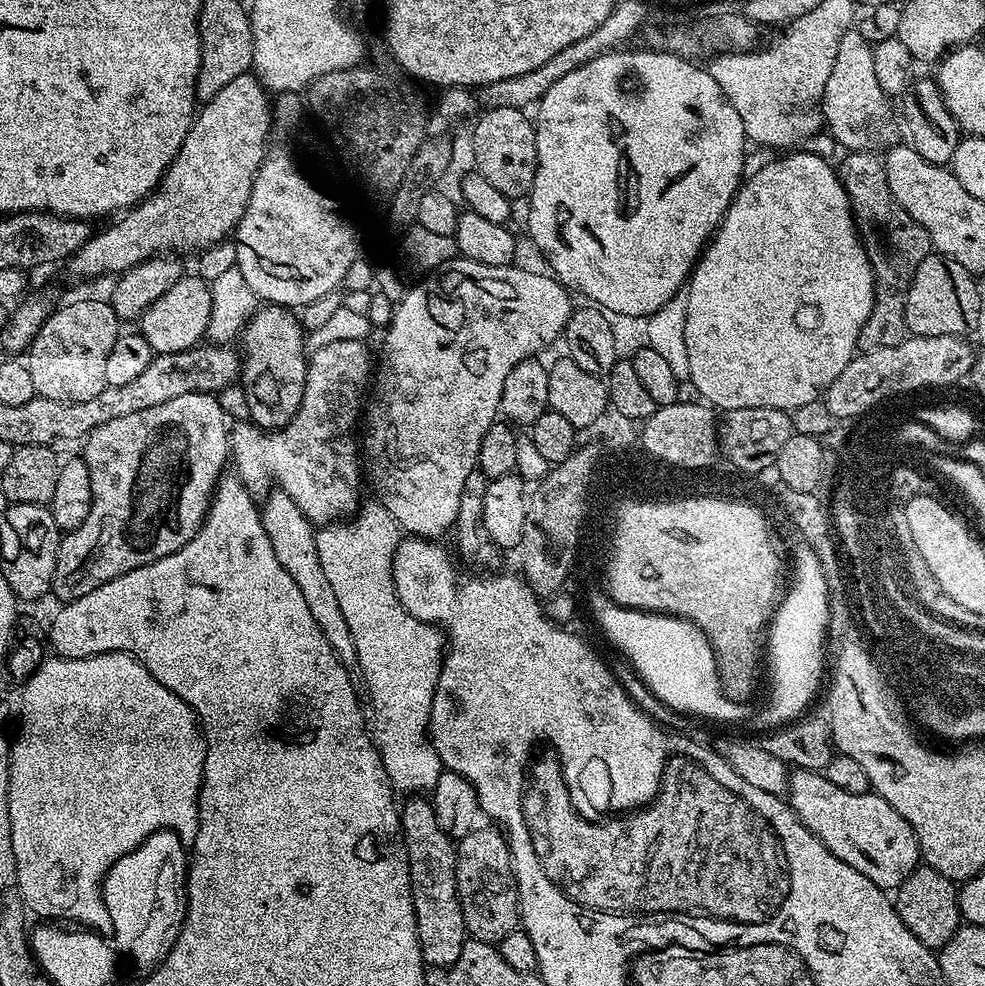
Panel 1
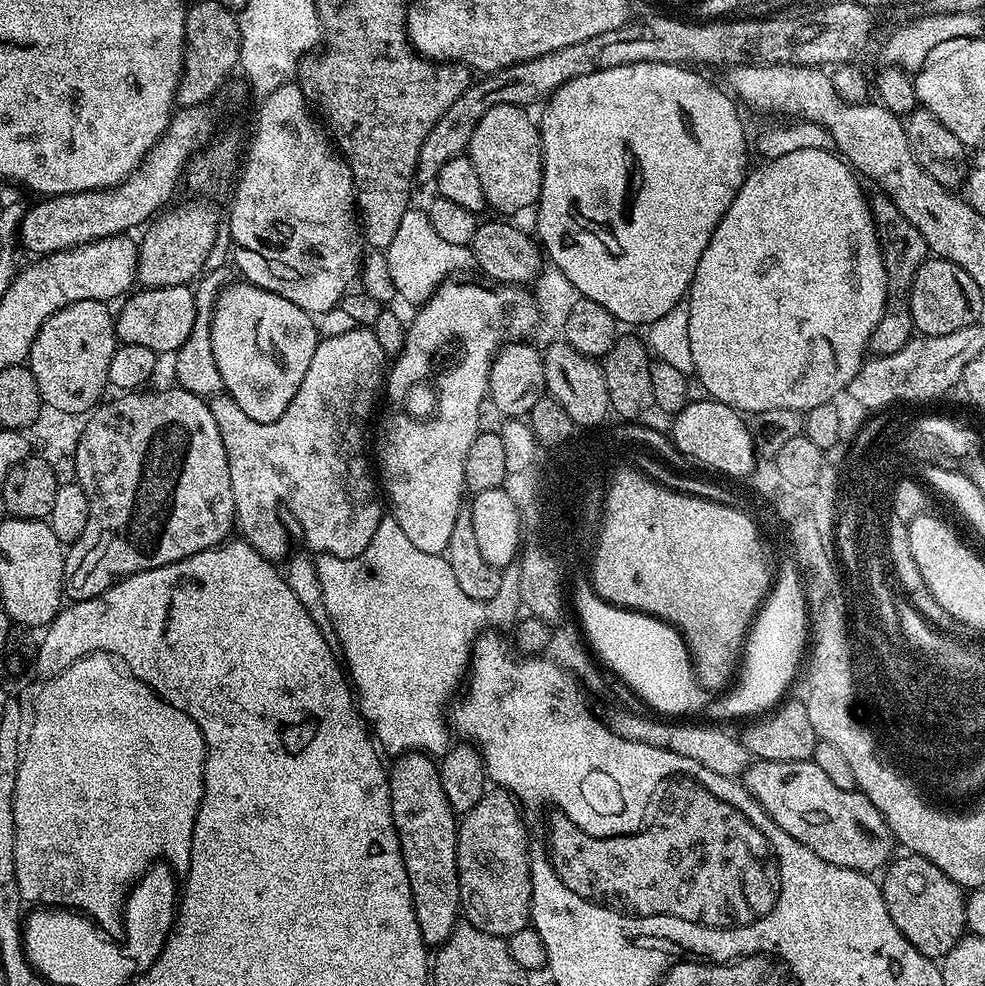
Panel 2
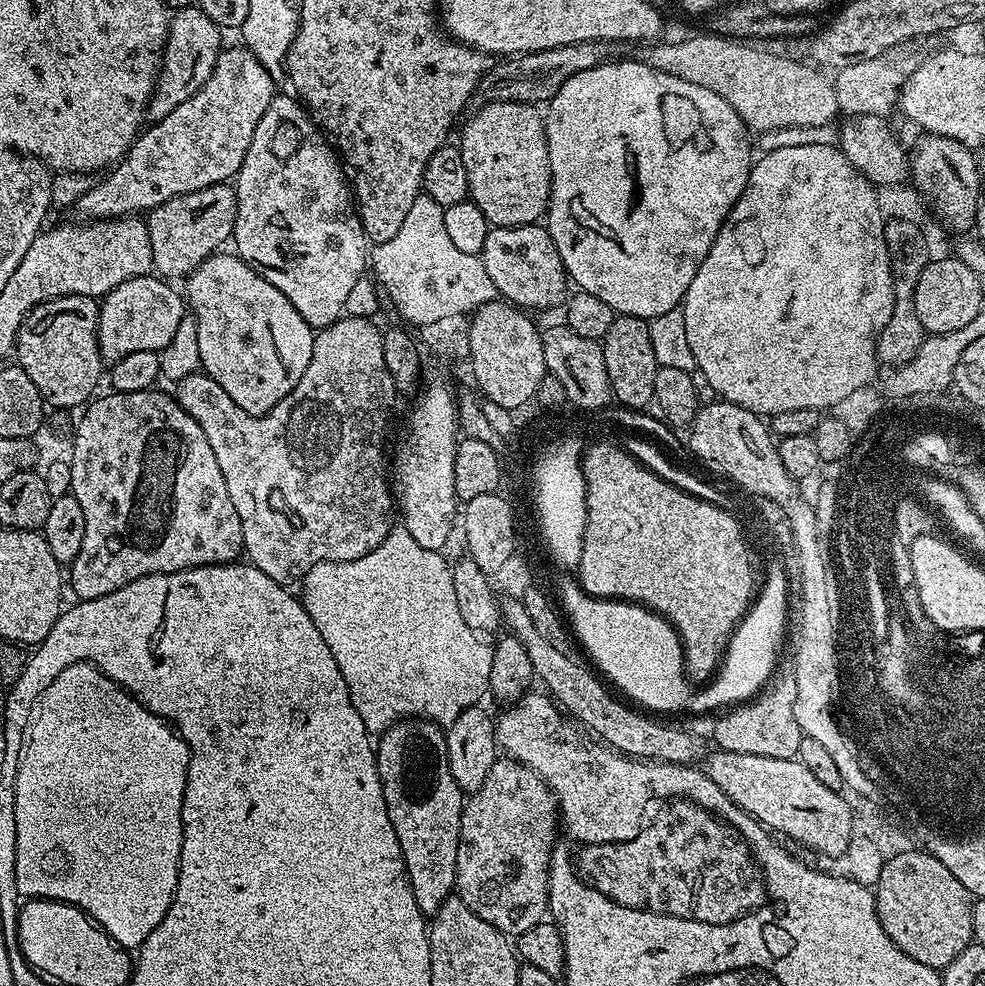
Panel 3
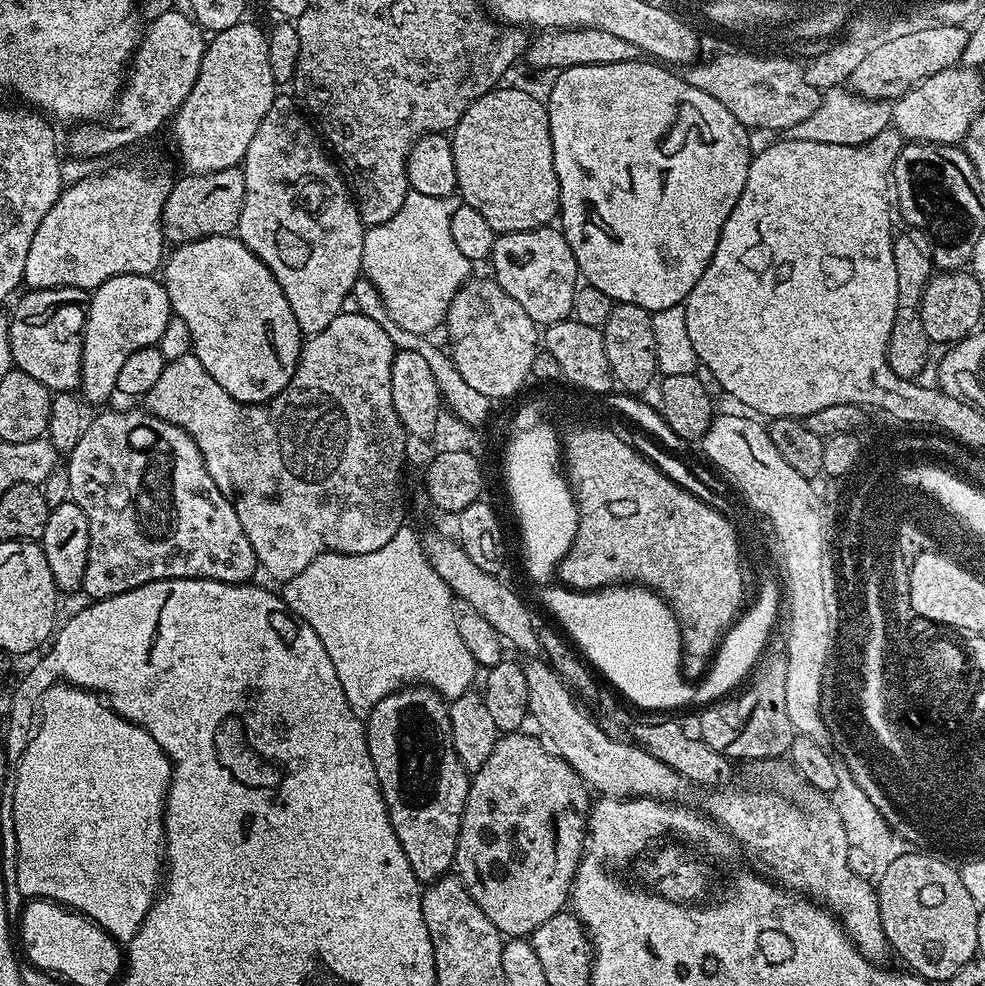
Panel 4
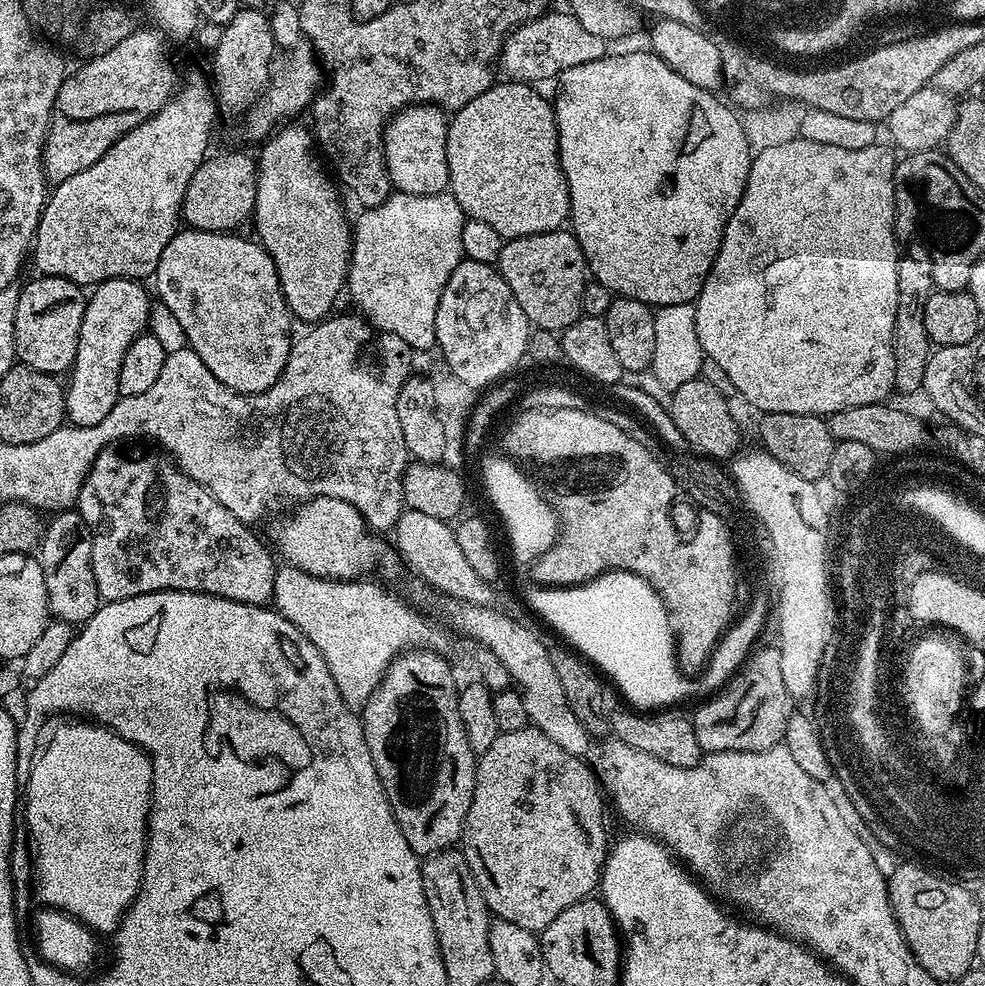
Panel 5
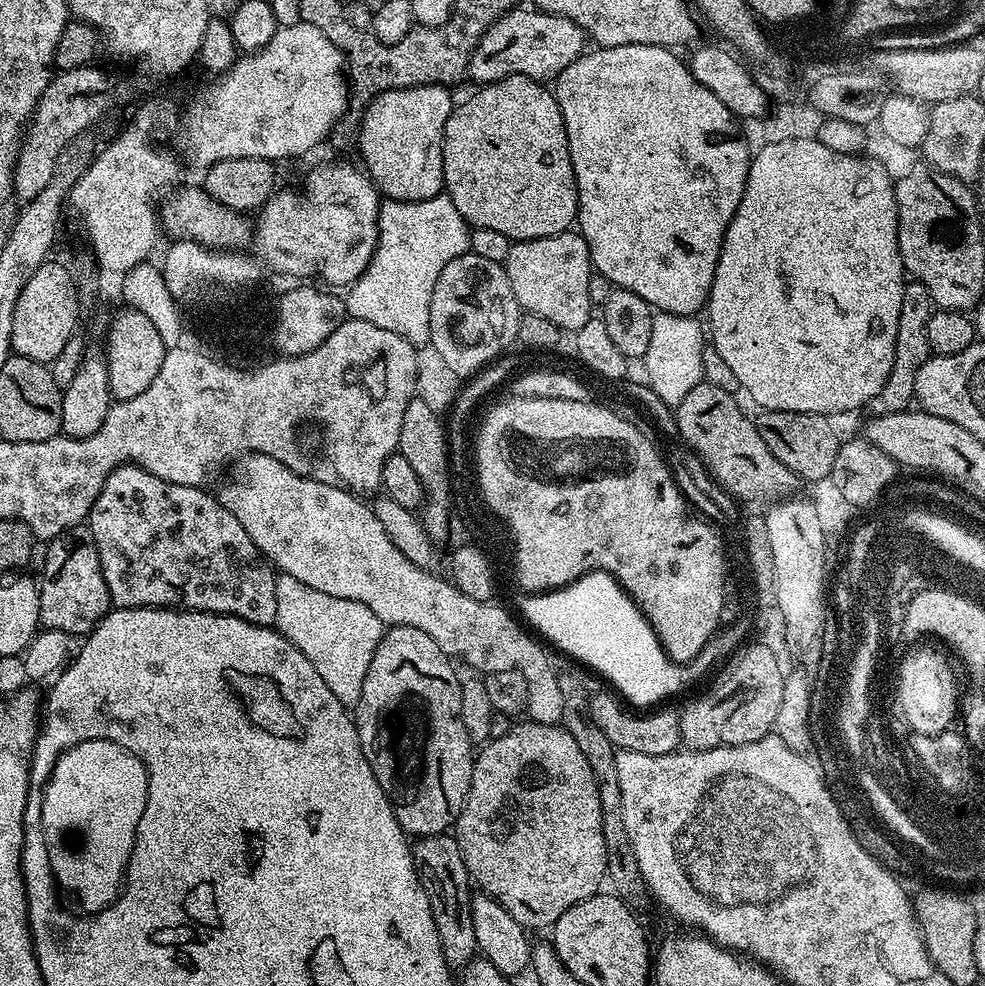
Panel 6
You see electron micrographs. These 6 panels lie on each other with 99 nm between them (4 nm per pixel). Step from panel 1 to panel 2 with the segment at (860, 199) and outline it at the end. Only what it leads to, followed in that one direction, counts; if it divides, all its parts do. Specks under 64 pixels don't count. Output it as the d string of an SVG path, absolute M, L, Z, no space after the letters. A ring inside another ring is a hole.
M876 194L870 200L872 210L872 221L876 224L876 233L880 239L880 249L882 250L882 262L886 266L886 278L888 279L888 306L884 317L874 326L872 337L868 343L872 356L885 356L894 354L902 350L908 341L913 339L914 329L911 320L911 288L918 274L919 267L930 256L926 246L926 238L910 226L910 218L894 206L894 202L888 199L887 195Z

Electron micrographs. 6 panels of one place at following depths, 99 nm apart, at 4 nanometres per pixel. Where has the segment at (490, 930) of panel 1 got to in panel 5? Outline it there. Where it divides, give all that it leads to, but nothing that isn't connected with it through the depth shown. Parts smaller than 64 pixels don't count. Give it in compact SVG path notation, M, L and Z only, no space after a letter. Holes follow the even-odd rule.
M525 726L513 732L501 732L499 736L496 736L493 744L490 745L490 750L479 753L476 762L474 798L470 802L470 810L464 819L462 833L464 857L474 874L474 882L478 882L478 890L482 890L482 898L486 902L489 913L497 920L514 922L514 926L522 926L538 934L543 928L550 926L550 922L554 922L554 918L558 918L558 914L562 914L566 906L574 906L574 902L589 899L597 891L600 876L604 873L604 860L608 857L610 847L608 832L604 829L604 804L606 808L606 800L602 795L596 773L574 754L566 754L566 750L558 746L558 742L550 742L550 738L542 734L542 730Z

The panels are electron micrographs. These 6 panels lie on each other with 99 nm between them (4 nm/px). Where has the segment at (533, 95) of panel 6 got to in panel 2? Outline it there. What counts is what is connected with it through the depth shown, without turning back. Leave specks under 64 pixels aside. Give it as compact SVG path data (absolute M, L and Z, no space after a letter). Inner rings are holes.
M519 104L494 106L482 114L482 122L470 138L466 155L482 182L484 203L496 212L505 212L512 218L523 208L531 209L539 201L544 173L544 151L537 121L527 116Z

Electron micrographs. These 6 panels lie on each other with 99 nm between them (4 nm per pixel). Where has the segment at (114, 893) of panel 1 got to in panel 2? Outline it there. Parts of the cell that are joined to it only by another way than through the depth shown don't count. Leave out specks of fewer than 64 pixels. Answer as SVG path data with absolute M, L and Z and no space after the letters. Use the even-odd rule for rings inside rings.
M157 862L128 890L124 900L124 914L138 914L134 920L142 920L144 926L124 926L122 948L136 963L137 969L146 970L160 957L160 952L172 932L178 907L178 880L171 868Z

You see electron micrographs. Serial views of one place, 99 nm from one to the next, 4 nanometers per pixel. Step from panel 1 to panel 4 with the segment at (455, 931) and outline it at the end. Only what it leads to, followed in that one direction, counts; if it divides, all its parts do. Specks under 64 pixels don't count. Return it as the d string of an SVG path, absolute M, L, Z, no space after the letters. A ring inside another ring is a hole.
M409 686L401 688L392 696L382 698L378 706L366 717L366 735L370 758L378 774L382 798L398 834L402 850L410 862L410 870L427 886L449 875L456 862L456 839L460 833L462 814L468 797L470 773L462 766L454 750L448 717L449 701L432 688Z

